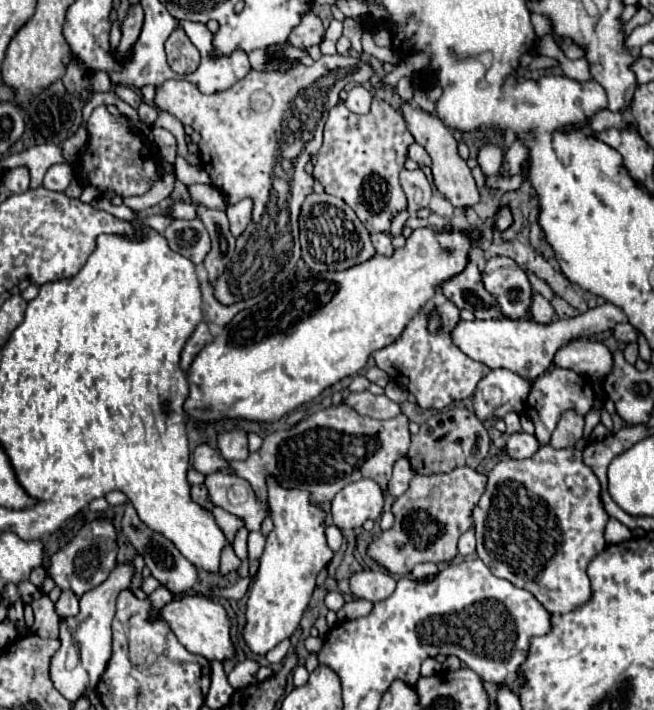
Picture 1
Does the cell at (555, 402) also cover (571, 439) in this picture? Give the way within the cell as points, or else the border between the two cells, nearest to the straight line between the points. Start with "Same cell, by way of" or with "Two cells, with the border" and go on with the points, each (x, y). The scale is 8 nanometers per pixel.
Two cells, with the border (550, 443), (551, 435), (554, 433), (554, 430), (556, 429), (560, 416), (566, 410), (576, 410), (576, 412), (585, 415)

